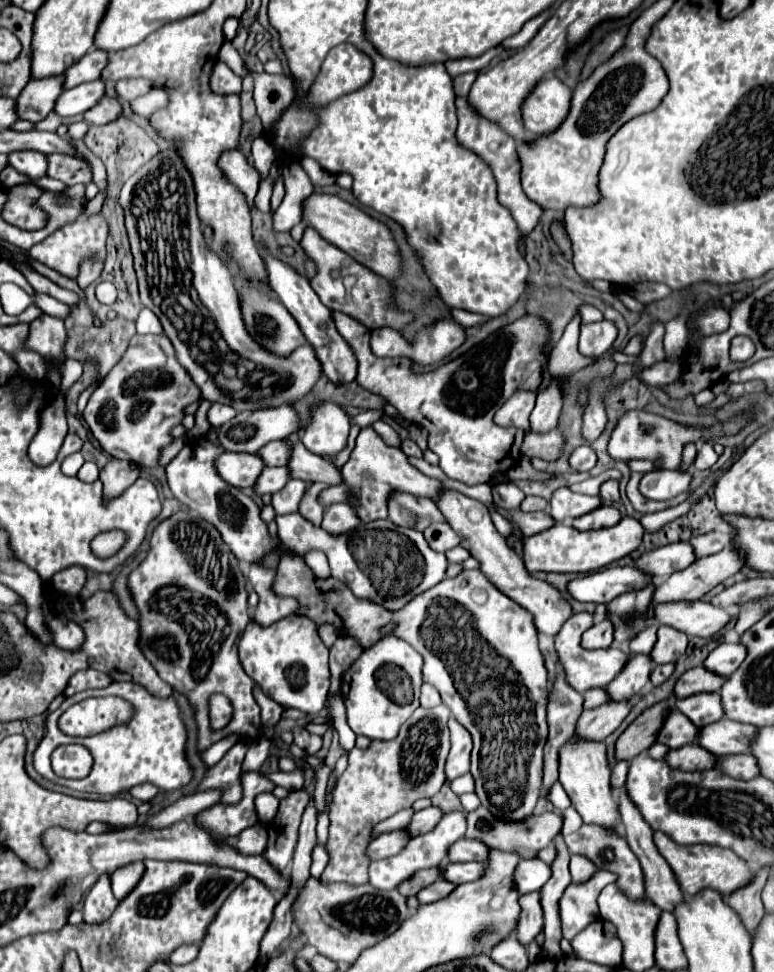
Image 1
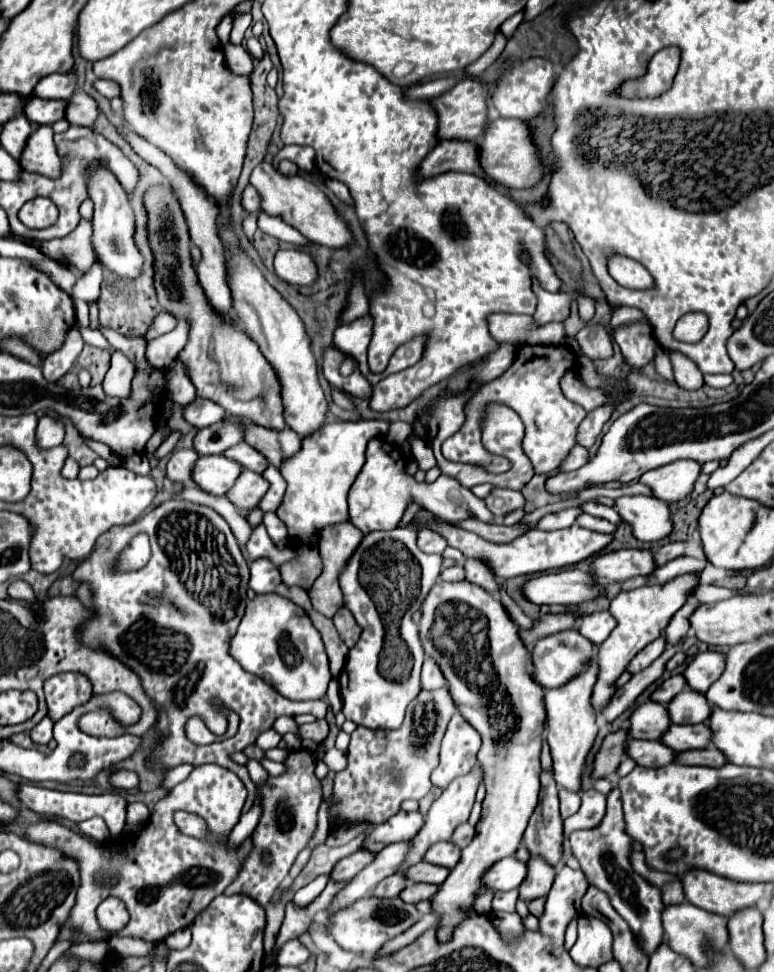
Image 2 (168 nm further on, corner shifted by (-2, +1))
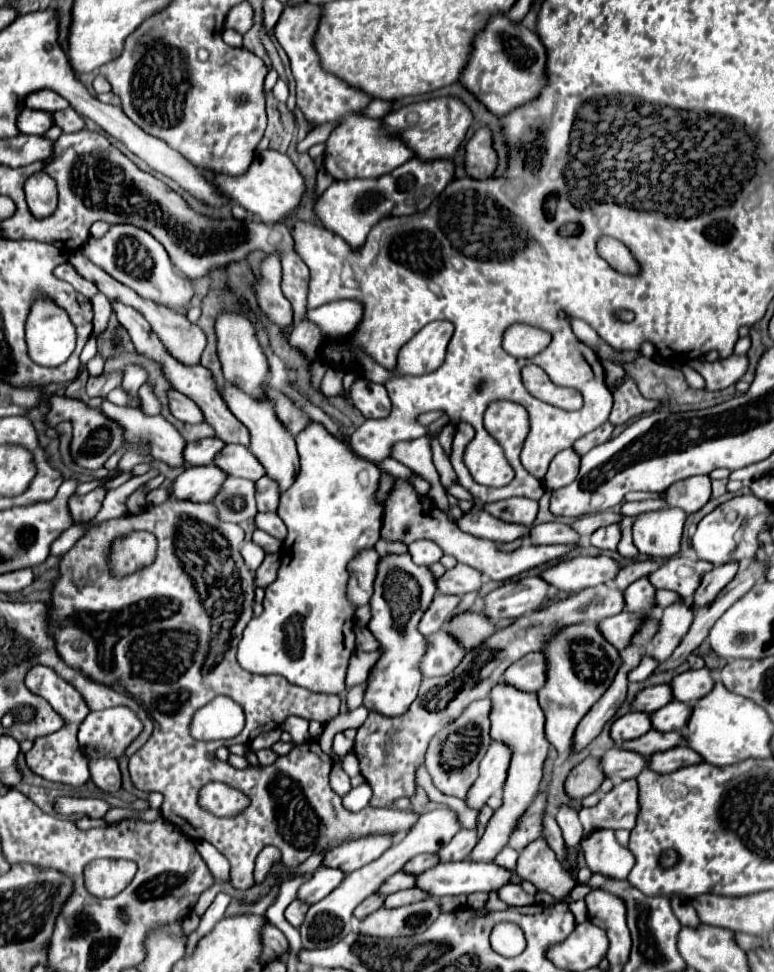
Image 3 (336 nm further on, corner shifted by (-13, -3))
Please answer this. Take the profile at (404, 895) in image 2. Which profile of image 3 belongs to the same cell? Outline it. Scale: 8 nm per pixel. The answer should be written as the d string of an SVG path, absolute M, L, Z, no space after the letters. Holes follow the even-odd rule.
M410 888L410 890L402 890L402 892L396 892L396 894L386 896L384 906L386 906L386 908L398 908L398 906L422 902L422 900L426 900L426 898L430 898L428 892L424 892L424 890L420 890L420 888Z

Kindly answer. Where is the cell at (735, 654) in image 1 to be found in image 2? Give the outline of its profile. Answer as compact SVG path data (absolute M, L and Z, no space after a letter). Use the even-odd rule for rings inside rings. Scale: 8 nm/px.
M703 652L699 654L683 672L683 678L691 690L705 694L709 686L721 676L725 666L725 656L719 652Z

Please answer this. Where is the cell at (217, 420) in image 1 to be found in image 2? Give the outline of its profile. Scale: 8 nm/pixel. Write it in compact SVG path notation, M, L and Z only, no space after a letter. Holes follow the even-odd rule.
M199 396L195 398L195 402L191 402L191 406L183 406L183 418L195 428L205 428L215 422L221 422L223 414L225 410L221 406Z

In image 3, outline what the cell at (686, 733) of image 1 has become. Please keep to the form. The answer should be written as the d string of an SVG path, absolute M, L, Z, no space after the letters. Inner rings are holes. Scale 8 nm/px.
M628 712L624 716L620 716L612 728L610 728L610 736L620 742L620 740L636 740L644 734L648 734L652 730L652 720L650 714L646 712Z

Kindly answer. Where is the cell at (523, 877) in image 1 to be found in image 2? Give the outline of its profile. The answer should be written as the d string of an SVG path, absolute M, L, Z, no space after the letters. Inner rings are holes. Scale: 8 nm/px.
M501 858L495 866L491 866L491 870L487 870L483 882L487 882L487 888L493 890L513 890L523 882L525 874L527 868L523 862L515 858Z

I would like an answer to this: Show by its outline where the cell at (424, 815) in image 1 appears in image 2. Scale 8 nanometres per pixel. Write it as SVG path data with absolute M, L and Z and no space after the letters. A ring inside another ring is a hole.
M399 812L391 816L387 822L373 826L373 830L367 834L363 848L371 852L383 850L387 844L411 840L419 828L423 826L423 816L419 812Z

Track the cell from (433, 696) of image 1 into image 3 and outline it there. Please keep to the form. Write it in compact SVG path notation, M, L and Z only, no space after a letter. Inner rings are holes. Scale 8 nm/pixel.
M444 630L428 636L428 650L426 658L422 660L422 674L424 678L434 678L434 676L444 676L454 672L454 668L462 662L464 650L454 642Z

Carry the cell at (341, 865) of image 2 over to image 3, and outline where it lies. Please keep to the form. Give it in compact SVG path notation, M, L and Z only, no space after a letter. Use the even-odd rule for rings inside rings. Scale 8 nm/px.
M318 868L318 872L314 874L314 878L310 882L306 882L304 886L300 886L298 890L298 898L306 900L308 904L320 902L322 898L326 898L330 894L330 890L334 890L336 886L340 886L340 882L346 878L348 874L342 872L340 868Z

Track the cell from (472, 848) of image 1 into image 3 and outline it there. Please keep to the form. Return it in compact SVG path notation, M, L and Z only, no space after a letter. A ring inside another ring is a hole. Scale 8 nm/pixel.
M420 854L418 858L412 858L406 864L406 872L410 872L410 874L422 874L428 868L434 868L436 864L440 864L440 858L436 854Z

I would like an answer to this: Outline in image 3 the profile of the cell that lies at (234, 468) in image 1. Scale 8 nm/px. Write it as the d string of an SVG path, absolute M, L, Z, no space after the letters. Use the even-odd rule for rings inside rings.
M206 464L196 468L192 466L184 470L172 484L172 498L192 500L192 502L212 502L214 496L220 492L226 476L228 474L220 470L216 464Z

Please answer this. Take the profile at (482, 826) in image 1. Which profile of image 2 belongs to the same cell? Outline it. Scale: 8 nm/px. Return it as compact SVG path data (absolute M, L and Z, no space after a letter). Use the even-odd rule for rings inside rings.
M465 822L463 826L457 826L457 830L453 830L451 842L453 842L455 846L459 846L459 848L465 848L465 846L473 840L473 836L475 836L475 828Z

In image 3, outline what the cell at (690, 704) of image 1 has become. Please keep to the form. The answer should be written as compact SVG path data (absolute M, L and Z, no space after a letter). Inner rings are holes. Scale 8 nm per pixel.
M674 700L674 702L670 702L670 706L664 706L656 714L652 714L654 730L660 730L660 732L670 732L670 730L682 732L682 730L686 730L690 714L692 714L692 706Z

